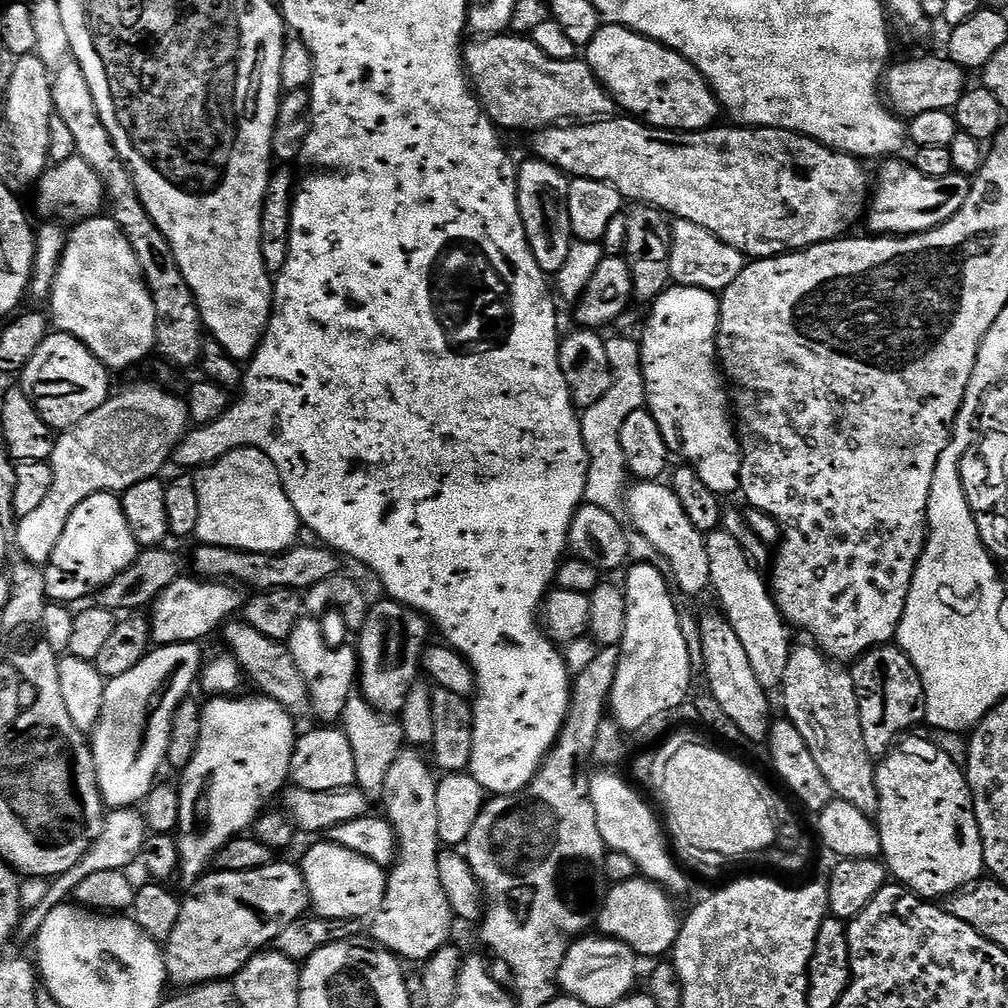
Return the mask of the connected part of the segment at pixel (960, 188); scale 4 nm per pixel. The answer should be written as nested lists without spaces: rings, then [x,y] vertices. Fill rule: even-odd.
[[[888,158],[881,164],[884,165],[880,168],[880,185],[876,193],[874,188],[866,208],[866,221],[876,234],[911,236],[914,232],[928,232],[937,228],[958,214],[958,210],[962,210],[972,189],[972,181],[967,175],[930,178],[911,163],[903,164],[900,158]]]

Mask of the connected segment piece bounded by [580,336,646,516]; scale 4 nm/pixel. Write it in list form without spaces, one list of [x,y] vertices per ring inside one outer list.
[[[610,336],[605,339],[604,344],[613,373],[611,386],[601,401],[594,402],[594,405],[586,408],[580,416],[583,445],[586,446],[589,458],[584,500],[587,504],[620,516],[624,510],[624,482],[628,479],[627,464],[622,454],[622,423],[634,410],[645,405],[645,380],[641,370],[640,345],[634,338],[632,340],[622,336]]]

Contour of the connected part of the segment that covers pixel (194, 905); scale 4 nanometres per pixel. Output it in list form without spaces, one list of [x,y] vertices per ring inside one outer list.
[[[273,862],[249,872],[212,870],[193,888],[192,897],[181,903],[174,934],[162,948],[168,980],[180,984],[176,986],[234,978],[253,956],[276,941],[287,924],[301,919],[310,908],[304,875],[295,863]]]

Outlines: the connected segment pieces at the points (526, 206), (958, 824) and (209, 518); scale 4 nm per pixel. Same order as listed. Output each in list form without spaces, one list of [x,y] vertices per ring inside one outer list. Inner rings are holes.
[[[532,158],[525,168],[518,172],[518,187],[516,201],[522,218],[522,226],[526,230],[526,238],[530,242],[530,250],[545,274],[554,274],[562,270],[566,257],[570,254],[570,246],[574,242],[567,203],[555,204],[544,192],[567,193],[569,177],[553,164],[539,158]]]
[[[908,740],[903,741],[904,748],[896,746],[889,751],[888,755],[883,757],[876,764],[876,785],[880,795],[880,808],[874,814],[875,823],[880,829],[880,851],[882,853],[883,863],[886,865],[889,873],[899,883],[903,884],[910,892],[915,892],[917,896],[929,901],[939,901],[939,896],[951,898],[956,893],[961,892],[970,884],[975,884],[977,880],[985,875],[984,851],[982,850],[982,838],[978,830],[976,815],[972,813],[972,791],[968,789],[968,778],[963,767],[960,768],[952,761],[952,756],[948,752],[943,752],[936,744],[931,744],[928,740]]]
[[[239,448],[195,473],[198,490],[198,526],[194,536],[200,544],[217,544],[243,552],[286,552],[302,532],[300,515],[294,510],[274,462],[257,448]]]

